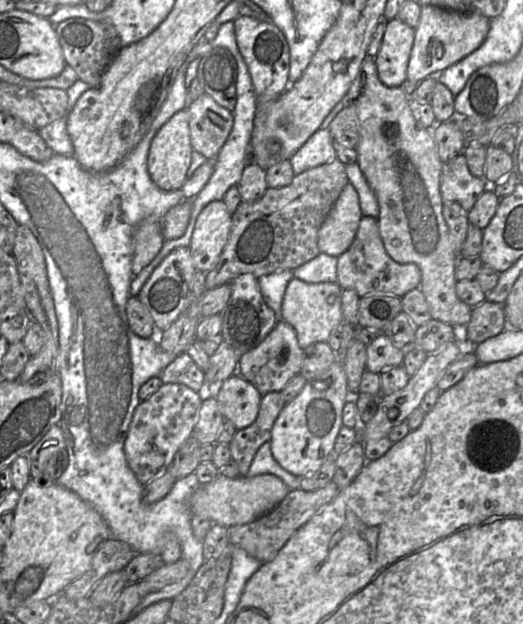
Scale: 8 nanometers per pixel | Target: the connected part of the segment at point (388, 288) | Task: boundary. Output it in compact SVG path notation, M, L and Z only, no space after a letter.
M363 216L354 241L349 249L338 257L337 283L345 289L353 289L360 298L372 294L391 294L402 298L421 284L421 270L414 263L399 264L386 252L380 236L377 219Z

